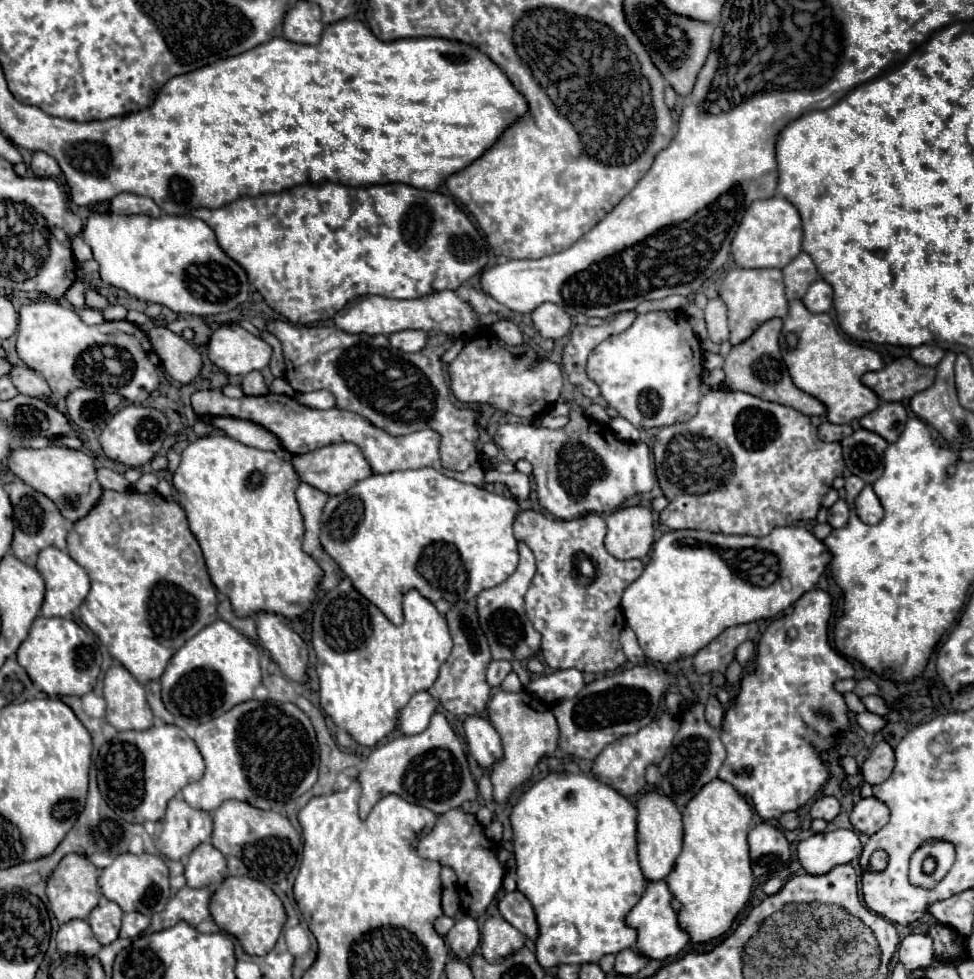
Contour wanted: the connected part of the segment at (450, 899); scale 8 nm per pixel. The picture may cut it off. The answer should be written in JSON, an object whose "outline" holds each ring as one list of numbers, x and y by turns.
{"outline":[[449,887,449,889,443,891,441,907,443,907,443,915,447,915,447,917,455,917,459,913,459,909,461,909,459,895,457,895,457,891,453,887]]}

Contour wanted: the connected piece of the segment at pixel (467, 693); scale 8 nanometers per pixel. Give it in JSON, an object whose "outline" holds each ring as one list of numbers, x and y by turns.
{"outline":[[475,601,451,605,445,619,449,623,449,631,451,631,455,645,453,645,453,651,447,657,447,661,441,665,437,681,427,691,441,705,445,705,445,709,453,715,481,715,485,711,489,695,491,695,491,687,485,681,487,665,491,661,491,651,489,651,489,643,487,643,481,627,479,627,479,623,477,623]]}

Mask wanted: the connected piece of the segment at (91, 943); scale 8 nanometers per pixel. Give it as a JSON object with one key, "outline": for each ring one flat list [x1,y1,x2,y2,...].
{"outline":[[69,921,61,925,57,933,57,949,71,955,85,955,95,957,101,949,101,943,95,939,87,921]]}

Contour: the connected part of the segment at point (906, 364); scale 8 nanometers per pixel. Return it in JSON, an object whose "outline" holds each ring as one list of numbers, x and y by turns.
{"outline":[[901,357,881,371,865,373,861,381,875,391,881,401,907,401,933,385,935,369,919,365,911,357]]}

